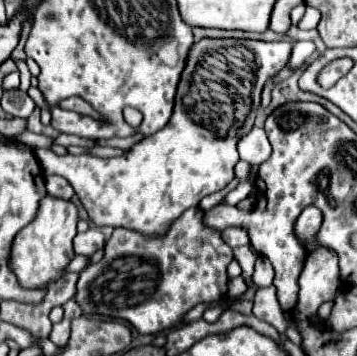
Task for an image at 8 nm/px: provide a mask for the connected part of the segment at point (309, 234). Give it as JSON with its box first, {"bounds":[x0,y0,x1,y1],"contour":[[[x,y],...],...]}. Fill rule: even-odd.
{"bounds":[295,205,322,253],"contour":[[[314,205],[303,209],[297,221],[295,221],[295,237],[305,245],[307,253],[313,253],[317,245],[317,233],[321,229],[322,213]]]}

